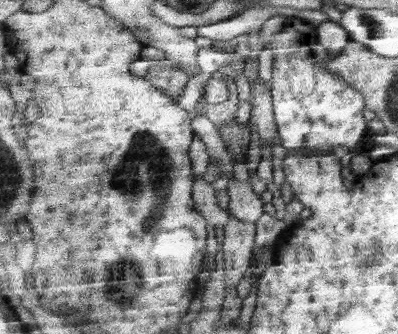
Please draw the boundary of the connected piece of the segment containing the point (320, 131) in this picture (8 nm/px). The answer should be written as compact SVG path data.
M288 18L282 31L270 36L266 47L272 50L272 96L281 144L288 151L305 148L309 155L352 151L368 130L364 118L364 95L332 74L321 64L333 59L320 45L316 25L298 18Z

